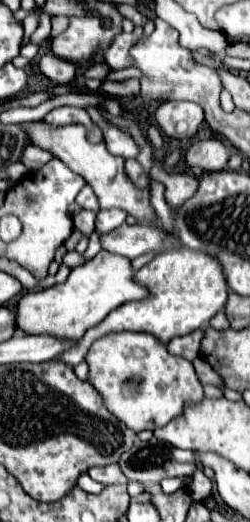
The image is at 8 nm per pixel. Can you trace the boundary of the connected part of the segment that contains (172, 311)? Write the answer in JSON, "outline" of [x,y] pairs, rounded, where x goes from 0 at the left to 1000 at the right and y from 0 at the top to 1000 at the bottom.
{"outline":[[[692,475],[628,487],[596,506],[548,517],[540,536],[596,552],[596,567],[556,579],[508,579],[460,590],[404,621],[364,628],[276,674],[244,678],[236,686],[276,697],[308,701],[340,690],[364,655],[436,640],[436,636],[588,636],[628,644],[644,655],[676,655],[700,644],[740,644],[788,628],[836,621],[836,613],[900,590],[908,582],[908,533],[892,510],[820,483],[772,483],[756,475]]]}

